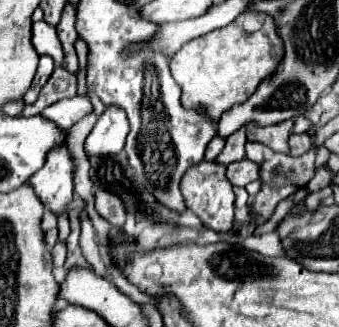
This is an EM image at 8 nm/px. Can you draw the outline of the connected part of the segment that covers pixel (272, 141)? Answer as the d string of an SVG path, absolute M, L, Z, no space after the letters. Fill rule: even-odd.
M285 120L285 122L279 122L279 124L273 124L273 126L255 126L255 124L249 124L247 126L247 140L249 142L261 142L269 148L273 148L275 152L283 152L287 154L289 152L289 146L287 146L287 138L291 134L291 128L293 128L293 120Z

